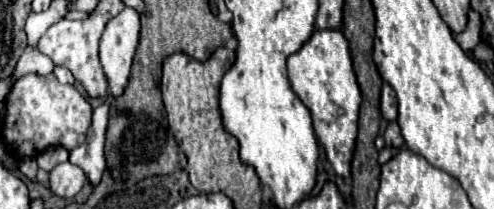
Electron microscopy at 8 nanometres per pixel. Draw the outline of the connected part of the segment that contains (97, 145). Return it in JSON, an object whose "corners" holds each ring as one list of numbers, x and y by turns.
{"corners":[[107,94,107,104,97,108,93,112,93,124,87,132,87,142,83,146,77,146,69,154,69,162,79,166,89,184,95,188,101,182,101,174,105,170,105,156,103,156,103,144,105,144,105,128,107,128,107,108,111,102,111,96]]}

